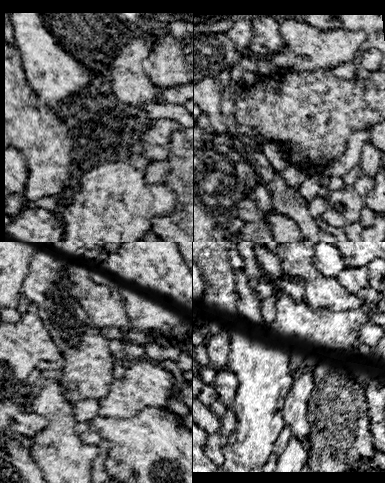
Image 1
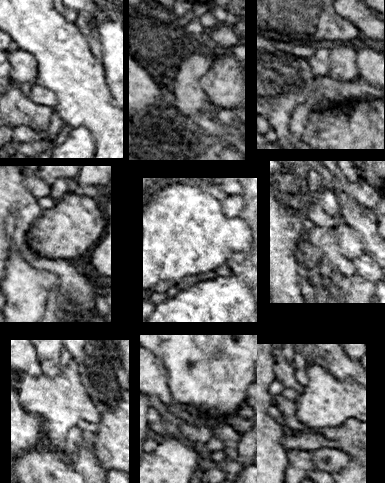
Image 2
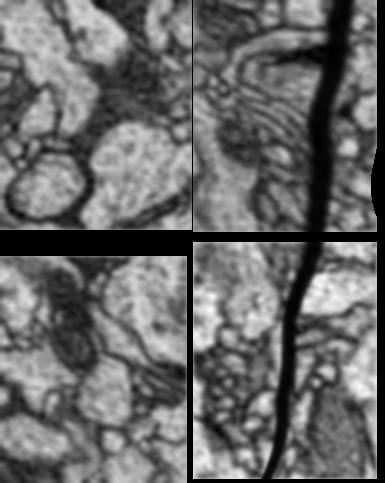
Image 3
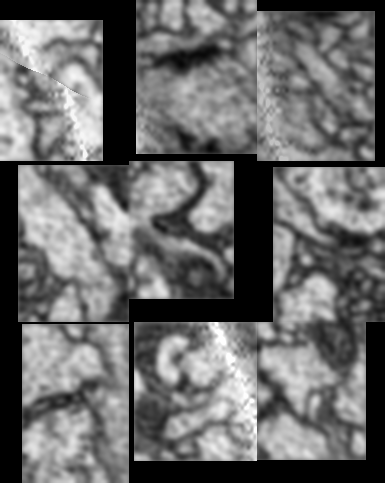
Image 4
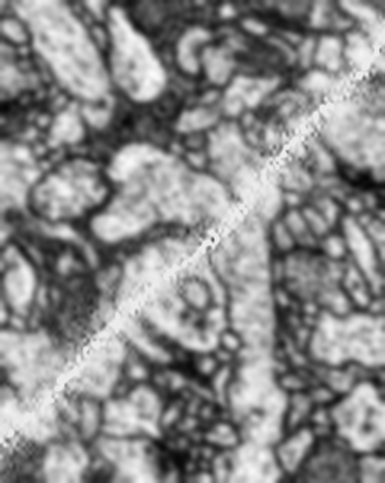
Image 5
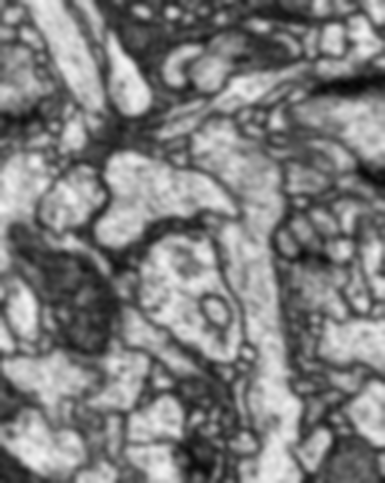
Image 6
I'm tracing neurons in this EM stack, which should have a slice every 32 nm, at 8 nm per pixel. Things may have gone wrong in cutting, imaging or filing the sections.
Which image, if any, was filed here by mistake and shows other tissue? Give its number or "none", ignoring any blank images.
none

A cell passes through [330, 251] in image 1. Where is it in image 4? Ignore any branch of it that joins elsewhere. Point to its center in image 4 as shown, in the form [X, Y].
[323, 113]

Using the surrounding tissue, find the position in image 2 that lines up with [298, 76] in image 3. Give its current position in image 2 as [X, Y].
[331, 126]

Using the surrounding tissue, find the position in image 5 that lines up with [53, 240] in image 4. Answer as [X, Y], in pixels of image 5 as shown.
[61, 54]

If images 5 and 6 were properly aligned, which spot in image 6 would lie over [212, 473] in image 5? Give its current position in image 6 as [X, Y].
[237, 480]

